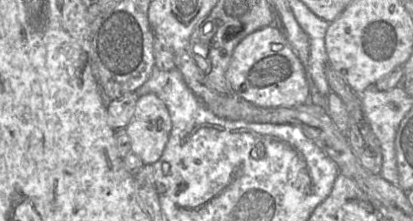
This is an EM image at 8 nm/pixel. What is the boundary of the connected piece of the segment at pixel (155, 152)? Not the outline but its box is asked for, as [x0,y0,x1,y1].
[125,93,171,165]

